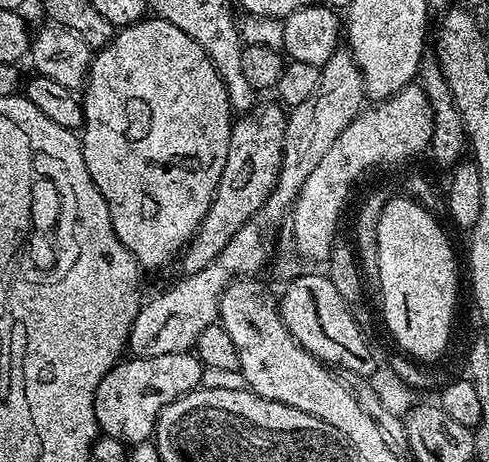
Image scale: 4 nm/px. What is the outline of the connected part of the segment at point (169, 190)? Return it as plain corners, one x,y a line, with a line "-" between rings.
148,16
144,21
136,22
133,26
123,27
113,37
110,44
95,51
92,67
88,70
88,81
82,91
82,101
84,103
84,124
80,138
80,151
84,153
90,180
94,180
98,192
102,192
106,200
106,208
110,208
110,220
114,224
114,232
118,240
122,240
122,244
136,257
137,263
145,271
170,265
175,258
177,261
181,257
182,251
198,232
214,200
218,184
222,180
222,168
226,168
234,111
228,102
224,81
218,76
214,64
208,59
204,49
194,40
190,40
190,36
182,32
182,28
174,28
174,24
166,20

